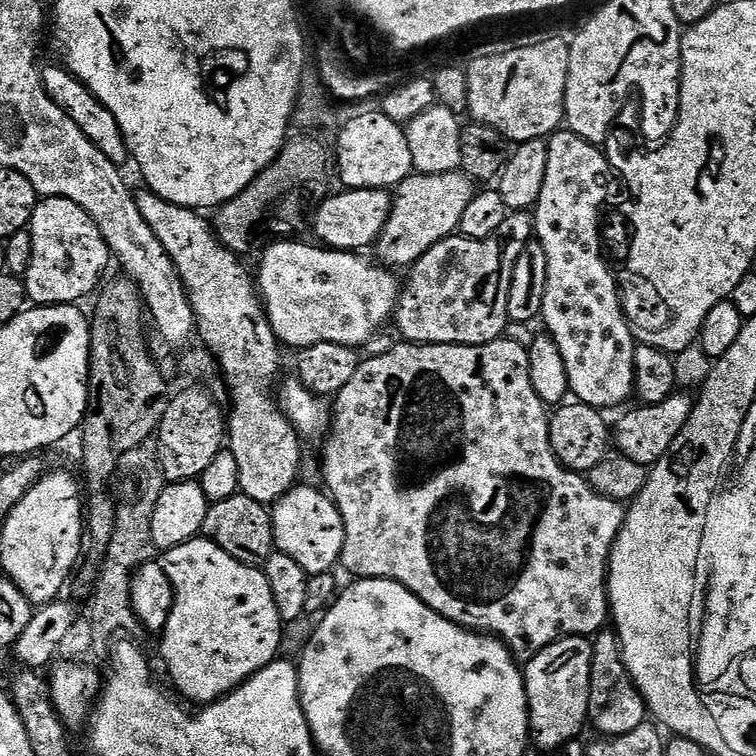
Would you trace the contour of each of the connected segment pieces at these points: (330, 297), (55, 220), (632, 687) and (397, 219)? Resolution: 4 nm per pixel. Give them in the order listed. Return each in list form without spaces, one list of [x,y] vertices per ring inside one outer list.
[[[284,238],[279,242],[272,242],[268,249],[264,252],[264,257],[260,260],[260,276],[258,272],[258,291],[260,299],[264,305],[264,310],[268,314],[268,321],[274,330],[276,339],[281,345],[292,347],[292,350],[299,350],[306,346],[314,346],[318,342],[338,342],[338,346],[350,346],[354,349],[359,349],[360,344],[364,344],[384,323],[393,319],[396,310],[396,301],[400,298],[400,290],[402,287],[401,281],[396,281],[397,273],[389,270],[387,267],[381,266],[379,263],[367,260],[367,255],[357,254],[356,252],[346,252],[343,250],[333,250],[327,246],[317,246],[312,244],[292,244],[291,239]]]
[[[63,196],[41,199],[32,211],[30,231],[32,257],[22,281],[27,299],[33,305],[75,305],[80,302],[76,300],[82,299],[83,296],[91,297],[97,291],[101,283],[100,275],[103,274],[108,260],[110,261],[110,253],[98,225],[86,210]]]
[[[601,630],[591,641],[593,648],[592,681],[589,690],[589,710],[587,719],[600,731],[604,738],[630,734],[646,722],[646,705],[642,694],[630,678],[620,653],[620,639],[615,631]]]
[[[443,172],[433,176],[413,174],[395,189],[390,216],[374,245],[375,259],[392,270],[407,269],[425,256],[439,240],[459,229],[463,214],[474,197],[473,181],[463,172]]]

